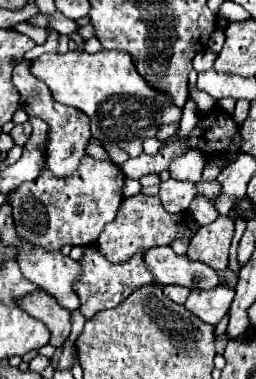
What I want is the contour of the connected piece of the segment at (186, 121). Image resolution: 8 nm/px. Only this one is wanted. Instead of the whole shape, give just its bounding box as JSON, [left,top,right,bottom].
[178,99,198,137]

